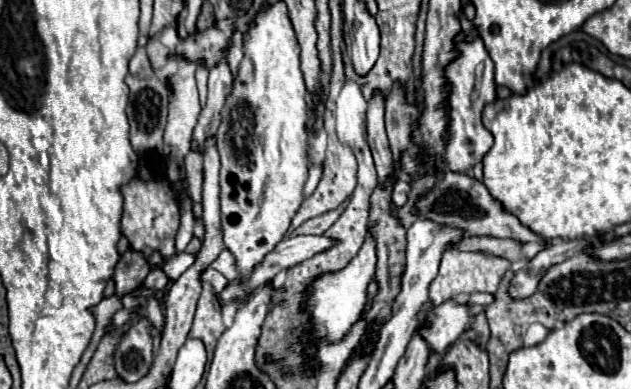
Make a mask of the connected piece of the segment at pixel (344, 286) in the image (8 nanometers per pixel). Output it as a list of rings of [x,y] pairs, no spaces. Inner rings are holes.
[[[366,233],[364,245],[358,251],[358,255],[348,263],[346,269],[336,271],[334,275],[322,275],[322,279],[316,279],[310,291],[310,299],[308,299],[308,307],[314,319],[314,339],[318,341],[318,327],[324,325],[326,327],[326,339],[328,341],[340,341],[350,327],[358,321],[364,303],[366,303],[366,287],[370,283],[370,279],[374,277],[374,269],[376,269],[376,241],[372,237],[372,233]]]

